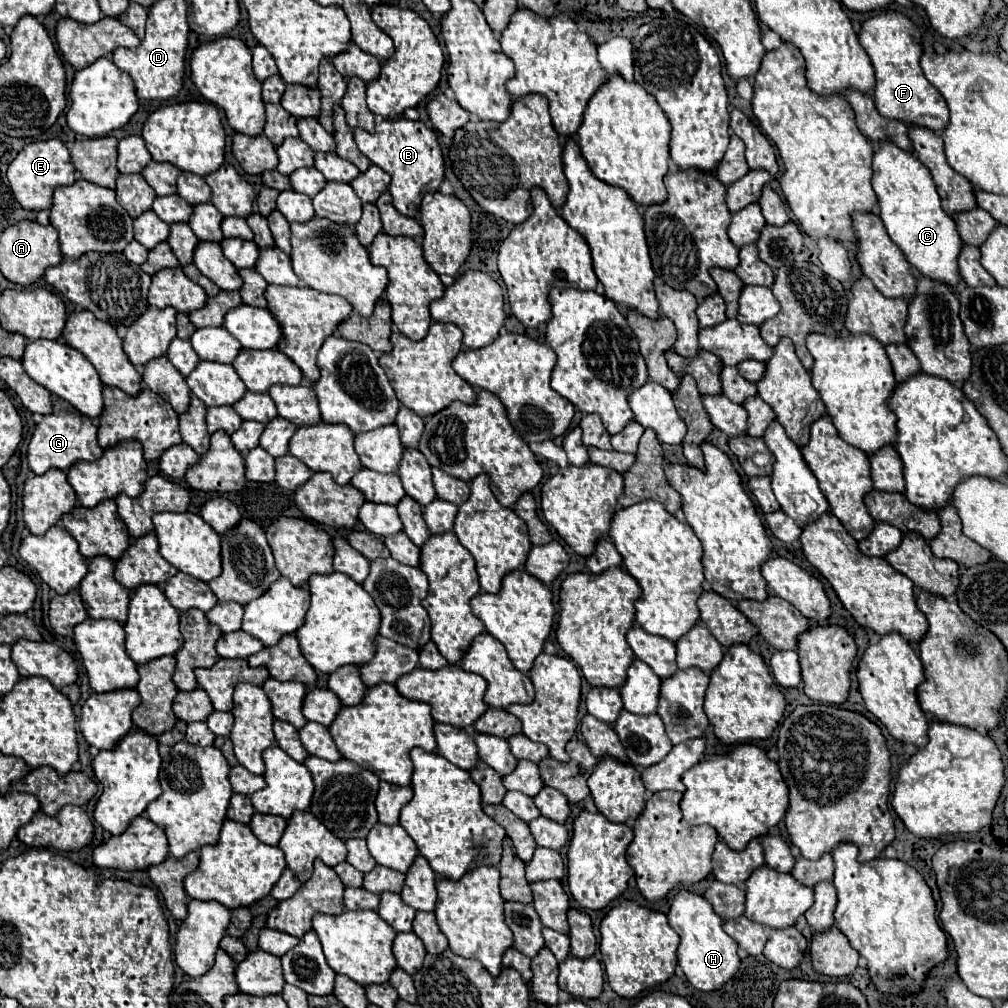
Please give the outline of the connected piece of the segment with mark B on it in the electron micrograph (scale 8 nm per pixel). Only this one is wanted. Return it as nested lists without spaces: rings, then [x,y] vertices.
[[[386,118],[376,124],[376,132],[370,134],[366,130],[354,130],[354,140],[360,152],[384,172],[392,176],[390,194],[394,208],[404,216],[416,216],[420,210],[422,196],[426,192],[436,192],[440,188],[444,176],[444,158],[438,146],[438,136],[434,130],[424,126],[422,122],[414,122],[408,118]]]

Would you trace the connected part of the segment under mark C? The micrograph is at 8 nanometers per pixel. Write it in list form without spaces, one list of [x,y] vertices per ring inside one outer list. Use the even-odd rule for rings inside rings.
[[[886,140],[876,142],[872,170],[872,188],[876,192],[880,218],[888,236],[898,244],[906,260],[918,272],[938,278],[954,288],[960,280],[956,258],[962,248],[962,238],[958,236],[954,220],[942,212],[940,196],[936,192],[934,180],[930,178],[930,170],[926,170],[926,166],[922,166],[912,152],[906,152]]]

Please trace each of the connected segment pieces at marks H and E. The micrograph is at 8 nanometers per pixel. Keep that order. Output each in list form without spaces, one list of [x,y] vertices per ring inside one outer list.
[[[686,890],[678,892],[672,898],[668,922],[680,936],[678,964],[686,974],[688,982],[696,990],[704,990],[704,992],[718,990],[724,982],[728,982],[736,974],[740,966],[738,944],[722,930],[722,918],[714,912],[714,908],[706,902],[704,896]]]
[[[46,140],[46,142],[32,142],[26,144],[18,156],[8,166],[8,182],[14,192],[14,198],[20,202],[26,210],[42,210],[50,208],[52,204],[52,192],[56,186],[74,184],[76,180],[76,168],[70,160],[68,148],[60,140]]]

